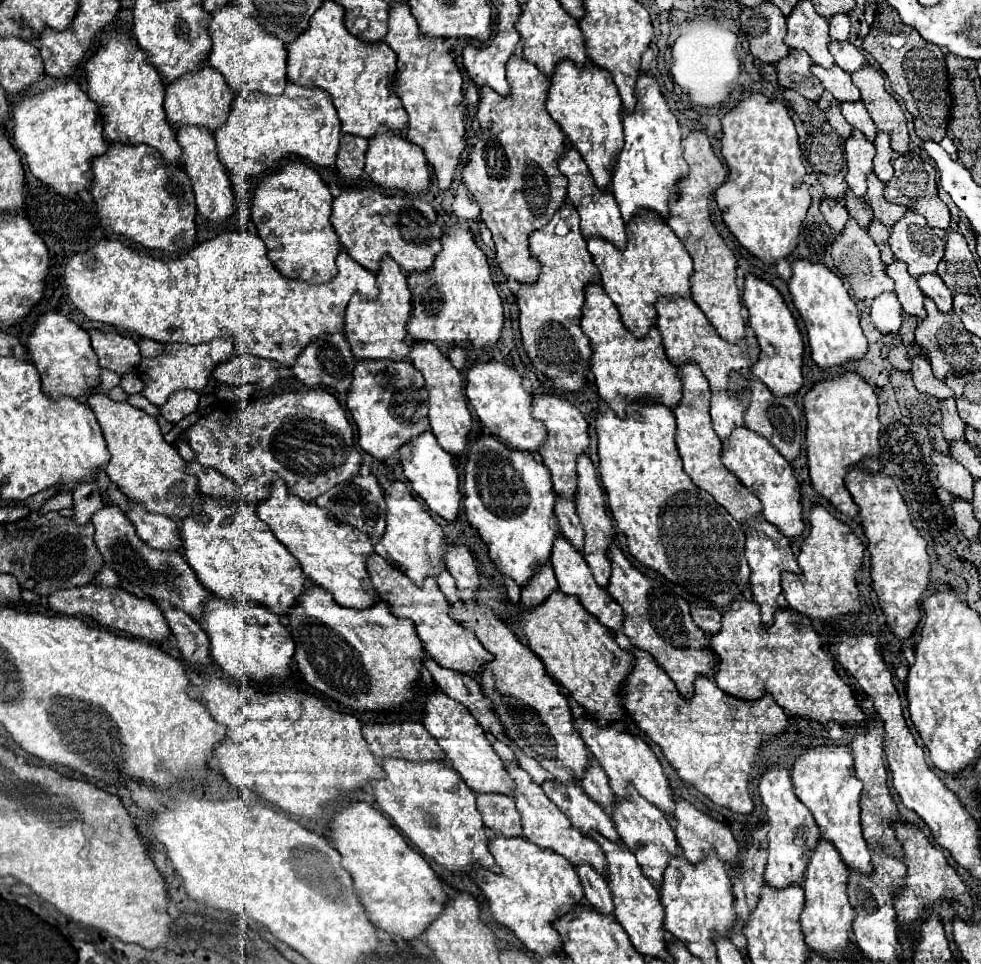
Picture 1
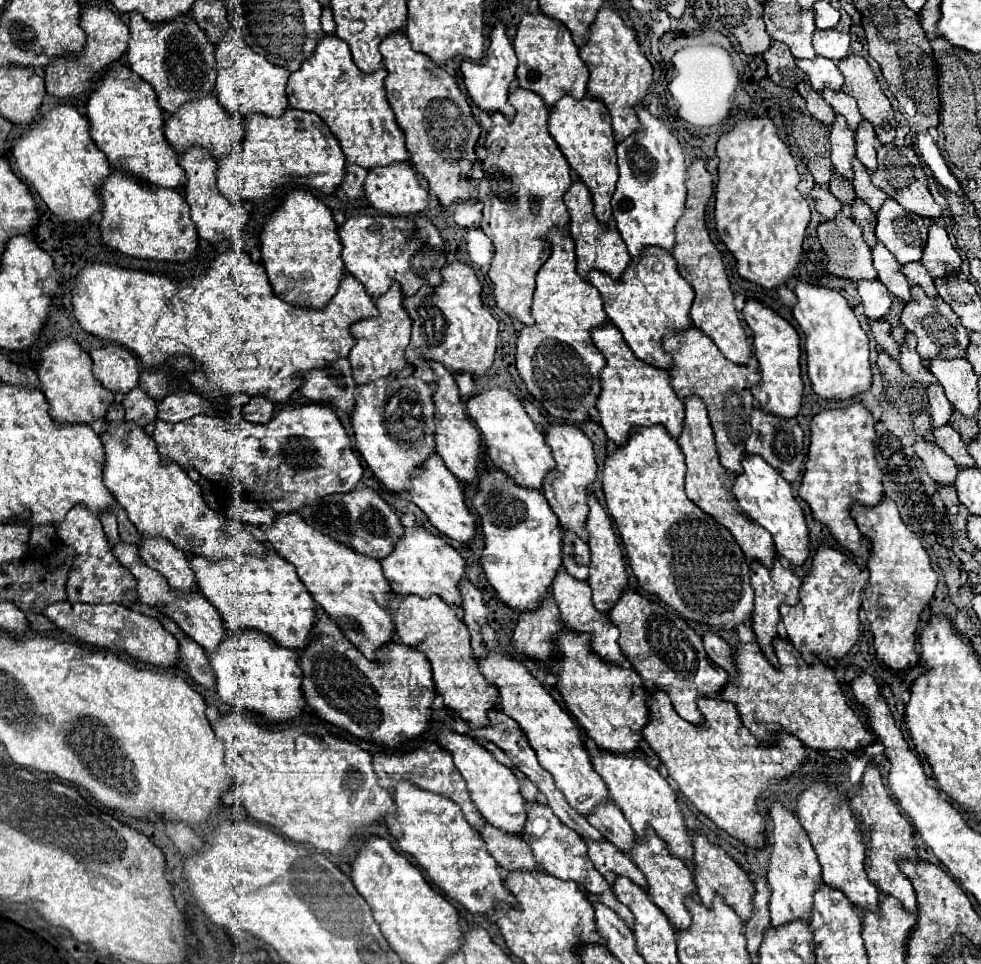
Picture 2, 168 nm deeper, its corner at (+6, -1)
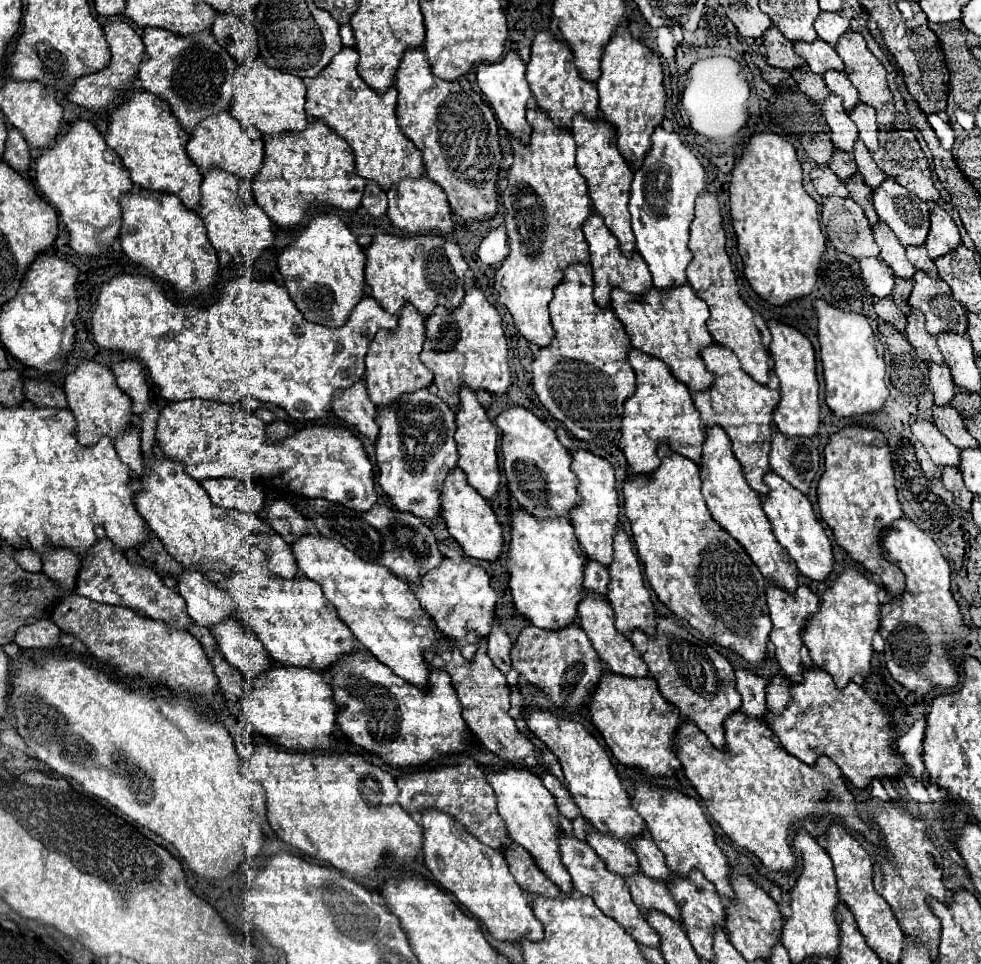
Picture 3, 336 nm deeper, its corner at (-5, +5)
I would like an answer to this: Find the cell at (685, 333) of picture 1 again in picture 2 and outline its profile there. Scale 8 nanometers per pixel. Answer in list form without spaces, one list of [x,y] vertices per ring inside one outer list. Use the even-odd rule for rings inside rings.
[[[698,328],[668,334],[664,340],[664,350],[672,356],[674,366],[670,370],[674,392],[680,400],[690,396],[700,396],[708,408],[710,424],[716,436],[716,448],[720,454],[720,464],[738,474],[742,470],[742,454],[746,452],[746,438],[750,436],[750,412],[754,408],[752,388],[758,386],[760,374],[752,372],[748,366],[738,366],[726,360],[716,344],[702,334]]]

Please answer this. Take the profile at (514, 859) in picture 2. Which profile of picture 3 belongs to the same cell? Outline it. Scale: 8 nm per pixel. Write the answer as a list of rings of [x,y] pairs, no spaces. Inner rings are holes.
[[[513,842],[509,848],[505,848],[505,860],[509,864],[511,874],[515,876],[517,884],[523,890],[529,890],[533,894],[559,896],[557,892],[561,892],[561,890],[543,874],[543,870],[535,864],[533,856],[523,846]]]

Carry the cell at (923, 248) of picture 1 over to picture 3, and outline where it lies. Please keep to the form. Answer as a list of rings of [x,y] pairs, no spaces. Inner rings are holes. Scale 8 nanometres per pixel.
[[[887,178],[881,188],[873,190],[873,204],[877,210],[877,216],[881,222],[885,222],[895,236],[899,238],[899,242],[903,246],[923,246],[929,234],[929,204],[921,202],[917,196],[913,196],[907,188],[903,188],[901,184],[897,184],[893,178]]]

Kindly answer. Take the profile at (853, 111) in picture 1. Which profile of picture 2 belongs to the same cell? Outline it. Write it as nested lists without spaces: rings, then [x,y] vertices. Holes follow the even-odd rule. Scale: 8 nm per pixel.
[[[824,90],[824,92],[820,92],[820,96],[834,108],[834,112],[838,112],[846,118],[850,130],[858,128],[858,124],[862,122],[862,116],[858,112],[858,106],[856,106],[854,98],[850,98],[844,92],[832,92],[832,90]]]

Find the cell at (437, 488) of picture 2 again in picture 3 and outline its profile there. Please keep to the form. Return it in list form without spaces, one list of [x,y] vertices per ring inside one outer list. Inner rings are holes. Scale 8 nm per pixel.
[[[455,468],[447,474],[443,486],[441,486],[441,516],[445,518],[449,534],[463,546],[465,554],[477,560],[497,560],[503,546],[503,534],[501,526],[491,510],[491,504],[469,486],[465,472],[461,468]]]

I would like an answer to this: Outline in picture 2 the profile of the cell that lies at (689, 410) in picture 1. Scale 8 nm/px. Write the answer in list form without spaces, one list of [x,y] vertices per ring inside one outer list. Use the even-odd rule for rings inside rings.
[[[692,396],[684,404],[686,404],[686,418],[684,418],[684,430],[682,430],[682,436],[680,436],[678,444],[680,444],[680,448],[686,456],[686,466],[688,466],[688,474],[686,474],[686,494],[688,494],[688,498],[694,504],[698,504],[698,508],[702,508],[706,514],[710,514],[716,522],[720,522],[724,528],[730,530],[730,534],[734,536],[734,540],[738,542],[738,546],[742,548],[744,556],[750,562],[760,562],[762,566],[772,568],[774,558],[776,558],[772,538],[748,514],[742,514],[742,508],[738,506],[738,502],[734,502],[734,494],[730,494],[730,486],[734,484],[734,478],[718,460],[714,434],[712,434],[710,422],[708,422],[704,402],[698,396]]]

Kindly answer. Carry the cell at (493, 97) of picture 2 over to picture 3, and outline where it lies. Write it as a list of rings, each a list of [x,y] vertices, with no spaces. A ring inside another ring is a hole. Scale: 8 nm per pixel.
[[[511,50],[499,62],[479,64],[477,66],[477,84],[479,84],[481,92],[487,96],[495,116],[499,118],[503,128],[509,132],[509,136],[525,142],[529,138],[529,128],[531,128],[525,118],[525,108],[527,108],[527,100],[531,98],[531,90],[525,80],[525,62],[521,60],[521,56],[515,50]]]

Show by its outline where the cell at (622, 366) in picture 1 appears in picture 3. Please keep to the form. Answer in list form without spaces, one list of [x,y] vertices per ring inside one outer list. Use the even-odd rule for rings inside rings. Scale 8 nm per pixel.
[[[637,348],[629,350],[629,364],[635,372],[635,392],[623,404],[621,442],[623,442],[623,454],[633,474],[649,474],[659,466],[657,444],[661,440],[667,440],[675,452],[691,458],[693,462],[699,462],[701,444],[705,436],[689,388],[671,374],[665,362],[645,352],[639,352]]]

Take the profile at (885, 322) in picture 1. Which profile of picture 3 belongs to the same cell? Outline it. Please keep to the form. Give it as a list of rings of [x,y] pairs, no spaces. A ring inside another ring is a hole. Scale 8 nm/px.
[[[861,258],[859,266],[867,288],[875,298],[889,298],[893,294],[895,274],[881,258]]]

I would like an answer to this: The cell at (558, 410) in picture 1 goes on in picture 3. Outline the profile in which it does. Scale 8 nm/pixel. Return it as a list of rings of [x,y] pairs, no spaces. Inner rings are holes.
[[[579,448],[573,452],[573,472],[579,478],[579,486],[577,486],[577,494],[581,498],[581,502],[577,506],[573,506],[573,510],[569,512],[569,520],[575,528],[575,536],[583,548],[583,552],[589,558],[599,560],[601,564],[609,566],[613,560],[613,532],[617,530],[619,524],[619,500],[617,500],[617,492],[615,492],[615,468],[611,466],[609,460]]]

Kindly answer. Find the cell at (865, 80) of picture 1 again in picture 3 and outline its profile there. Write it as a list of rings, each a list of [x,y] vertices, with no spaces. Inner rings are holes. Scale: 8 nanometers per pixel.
[[[847,32],[839,44],[837,44],[837,54],[843,58],[845,62],[845,74],[847,78],[853,82],[853,86],[859,90],[859,98],[863,104],[869,104],[877,110],[877,122],[879,128],[885,128],[889,124],[895,122],[895,100],[893,94],[889,90],[889,82],[887,82],[887,70],[883,68],[883,64],[871,54],[871,50],[865,44],[865,38],[857,32]]]

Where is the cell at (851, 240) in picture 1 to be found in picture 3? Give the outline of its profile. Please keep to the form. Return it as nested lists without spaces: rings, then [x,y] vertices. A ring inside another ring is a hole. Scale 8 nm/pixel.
[[[829,196],[823,202],[825,230],[831,244],[853,258],[879,258],[879,246],[873,238],[869,220],[851,198]]]

